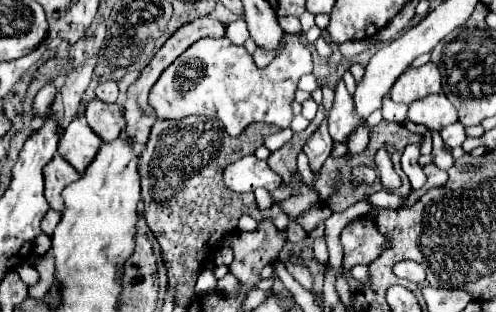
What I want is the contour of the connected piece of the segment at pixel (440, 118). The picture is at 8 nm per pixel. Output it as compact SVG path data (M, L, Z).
M437 93L421 101L413 101L407 111L407 121L425 125L433 131L441 131L443 127L457 121L457 109L453 109L451 101L443 93Z

